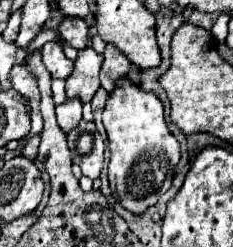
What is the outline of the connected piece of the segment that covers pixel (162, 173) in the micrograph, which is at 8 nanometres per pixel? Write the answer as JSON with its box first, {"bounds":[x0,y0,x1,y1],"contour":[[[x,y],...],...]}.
{"bounds":[102,77,180,213],"contour":[[[128,77],[116,81],[116,89],[110,93],[106,101],[106,109],[102,113],[102,123],[108,133],[110,141],[110,163],[108,163],[108,177],[110,187],[120,205],[124,205],[132,213],[144,213],[148,207],[156,205],[160,195],[170,189],[174,179],[174,167],[180,159],[180,143],[170,133],[168,123],[164,121],[164,105],[152,91],[142,91],[134,85]]]}

